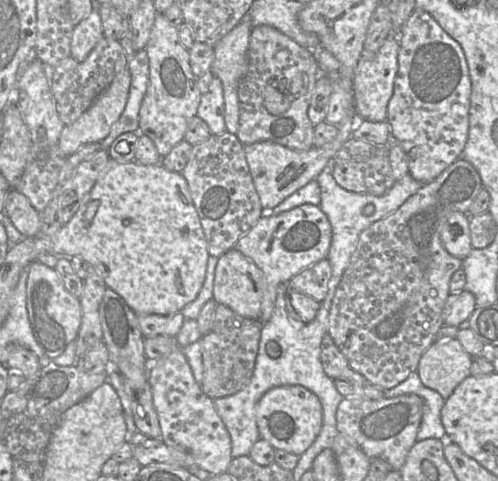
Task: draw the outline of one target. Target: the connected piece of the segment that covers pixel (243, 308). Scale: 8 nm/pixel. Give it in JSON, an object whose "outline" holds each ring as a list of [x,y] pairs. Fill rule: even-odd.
{"outline":[[[232,248],[218,258],[213,287],[213,299],[217,304],[227,306],[241,316],[260,320],[264,290],[263,272],[240,251]]]}

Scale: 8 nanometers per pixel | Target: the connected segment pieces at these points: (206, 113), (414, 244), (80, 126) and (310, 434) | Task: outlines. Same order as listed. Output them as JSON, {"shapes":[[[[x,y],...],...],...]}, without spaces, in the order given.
{"shapes":[[[[219,78],[212,79],[209,91],[201,95],[196,116],[206,122],[211,135],[221,135],[227,131],[224,120],[224,96]]],[[[459,158],[432,182],[424,184],[395,212],[361,232],[332,299],[328,333],[346,357],[349,367],[376,387],[389,390],[417,371],[422,354],[435,341],[435,335],[444,325],[442,310],[450,294],[450,280],[462,267],[463,260],[445,250],[440,239],[440,226],[453,212],[467,214],[482,187],[477,170],[471,163]]],[[[128,67],[121,70],[111,84],[104,90],[94,103],[72,124],[65,125],[58,141],[58,146],[65,156],[70,156],[82,146],[100,143],[108,136],[113,124],[121,116],[129,95],[131,75]]],[[[301,385],[271,388],[256,405],[256,421],[260,437],[275,449],[300,456],[315,441],[323,421],[321,402],[316,394]]]]}

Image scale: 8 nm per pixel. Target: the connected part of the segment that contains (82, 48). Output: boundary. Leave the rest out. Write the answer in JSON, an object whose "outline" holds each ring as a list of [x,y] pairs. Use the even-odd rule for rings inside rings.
{"outline":[[[92,10],[86,18],[74,26],[70,56],[77,62],[83,62],[102,37],[104,35],[99,11]]]}

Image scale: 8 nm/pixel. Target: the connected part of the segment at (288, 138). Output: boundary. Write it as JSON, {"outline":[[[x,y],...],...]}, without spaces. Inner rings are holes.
{"outline":[[[269,25],[253,26],[248,47],[248,70],[238,86],[239,121],[237,138],[243,145],[263,141],[272,141],[296,151],[307,151],[313,145],[314,125],[308,117],[308,107],[311,101],[317,77],[320,75],[317,62],[312,53],[300,46],[294,40]],[[269,80],[277,80],[278,89],[287,96],[289,108],[281,115],[272,115],[263,105],[263,89]]]}

